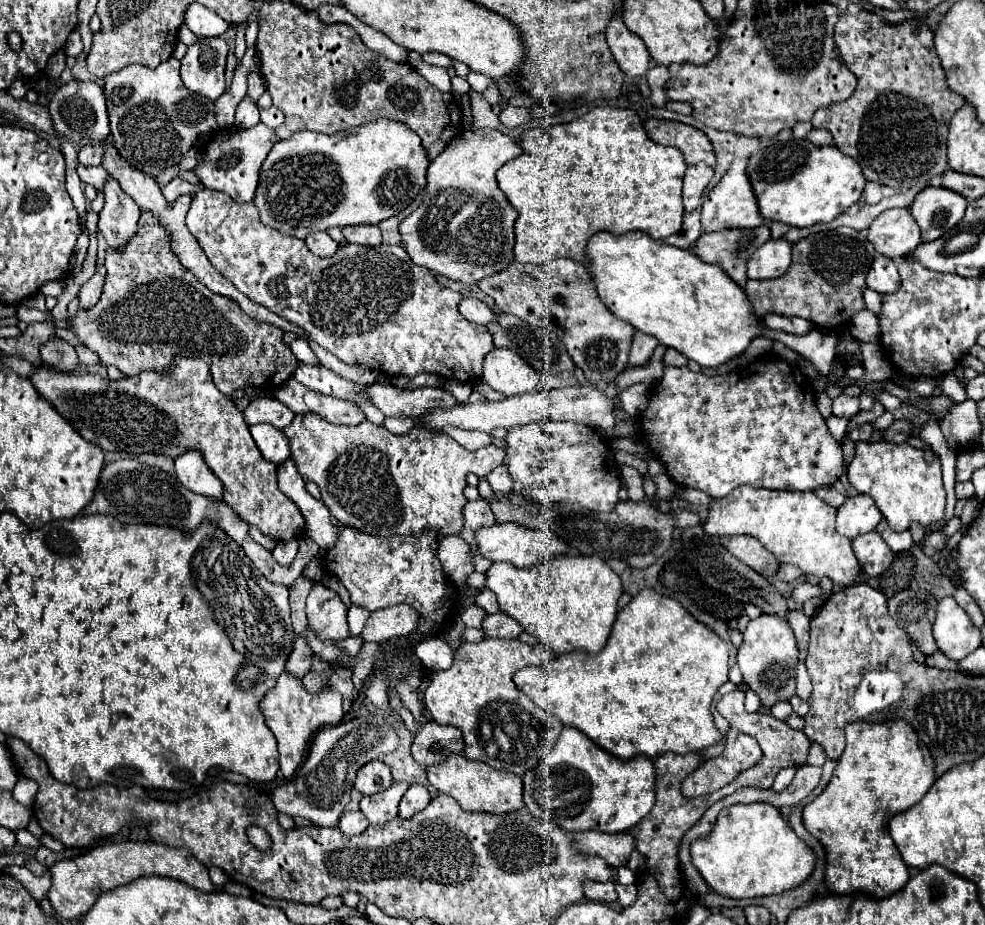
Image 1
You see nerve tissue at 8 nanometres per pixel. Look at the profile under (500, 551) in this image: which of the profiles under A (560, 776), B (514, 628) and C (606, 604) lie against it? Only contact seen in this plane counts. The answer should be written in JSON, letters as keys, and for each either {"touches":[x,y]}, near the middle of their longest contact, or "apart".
{"A":"apart","B":"apart","C":{"touches":[533,566]}}

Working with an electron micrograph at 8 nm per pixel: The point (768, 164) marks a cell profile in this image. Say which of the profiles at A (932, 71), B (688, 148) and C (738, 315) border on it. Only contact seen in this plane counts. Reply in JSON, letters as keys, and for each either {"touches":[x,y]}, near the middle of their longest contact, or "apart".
{"A":{"touches":[852,158]},"B":"apart","C":"apart"}

